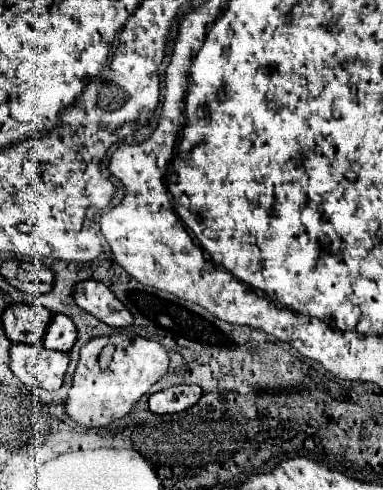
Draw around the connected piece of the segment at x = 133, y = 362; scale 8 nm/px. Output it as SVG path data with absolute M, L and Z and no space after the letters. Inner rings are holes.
M121 333L111 337L97 337L81 349L81 359L73 373L73 387L65 401L65 411L81 427L87 429L107 427L115 419L121 419L131 413L133 405L151 389L153 383L157 383L165 375L167 365L169 365L169 353L159 341ZM109 343L115 345L113 361L107 369L101 369L97 357L101 349Z

